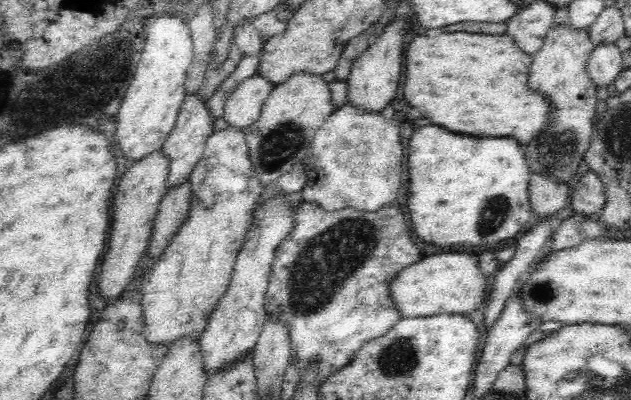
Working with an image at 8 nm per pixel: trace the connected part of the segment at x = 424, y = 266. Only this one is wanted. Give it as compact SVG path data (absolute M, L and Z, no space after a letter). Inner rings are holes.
M463 250L459 254L422 256L415 264L400 270L388 284L388 294L399 317L428 318L438 315L466 315L478 309L486 292L487 280L476 265L476 254Z

